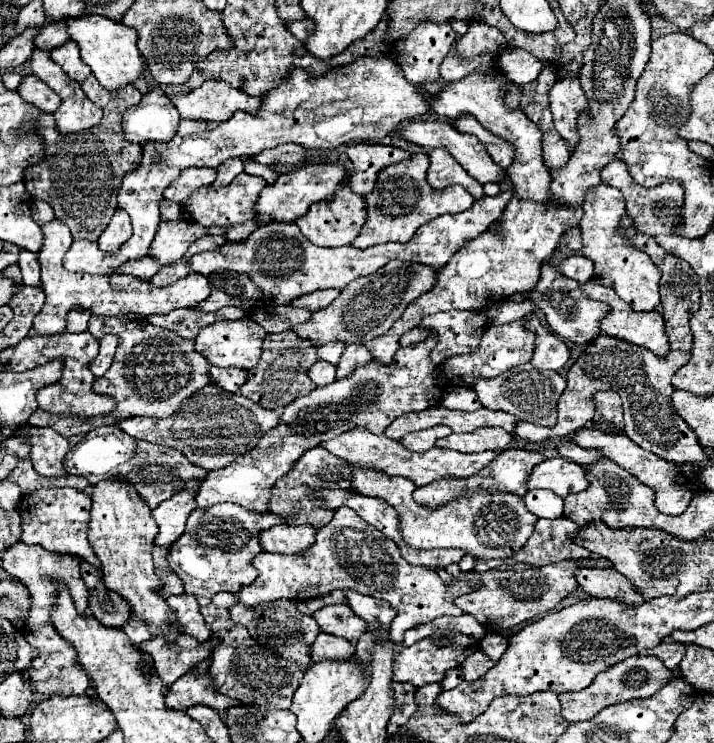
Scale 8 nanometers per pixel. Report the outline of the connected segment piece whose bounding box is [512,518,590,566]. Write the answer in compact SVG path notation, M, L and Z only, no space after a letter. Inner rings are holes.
M568 518L538 520L534 538L530 538L530 542L526 542L526 546L514 554L512 560L544 566L570 558L588 558L590 552L572 540L572 534L576 530L578 526Z

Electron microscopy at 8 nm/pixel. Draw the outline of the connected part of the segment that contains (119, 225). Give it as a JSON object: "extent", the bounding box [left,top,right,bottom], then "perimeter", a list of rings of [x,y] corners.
{"extent":[98,208,132,254],"perimeter":[[[116,208],[110,224],[102,232],[102,236],[98,238],[98,246],[100,246],[100,250],[114,254],[114,250],[118,250],[118,246],[122,246],[130,238],[130,234],[132,234],[130,216],[124,210]]]}

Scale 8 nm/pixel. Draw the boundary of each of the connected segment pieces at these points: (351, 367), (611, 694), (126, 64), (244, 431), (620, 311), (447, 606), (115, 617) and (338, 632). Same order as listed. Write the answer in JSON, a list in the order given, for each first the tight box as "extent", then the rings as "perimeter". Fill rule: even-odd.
[{"extent":[336,344,372,380],"perimeter":[[[348,344],[340,358],[340,364],[336,366],[336,378],[342,380],[342,378],[350,376],[356,368],[368,364],[370,360],[372,360],[370,352],[362,344]]]},{"extent":[560,656,676,722],"perimeter":[[[634,656],[634,658],[626,658],[622,662],[618,662],[618,666],[606,670],[606,674],[600,674],[594,684],[586,690],[580,692],[570,692],[570,694],[560,694],[560,704],[562,704],[562,716],[566,722],[580,722],[580,720],[592,720],[600,710],[618,704],[618,702],[626,702],[632,698],[650,698],[652,694],[656,694],[662,686],[666,686],[666,682],[676,678],[676,670],[666,668],[658,658],[654,656]]]},{"extent":[68,14,144,90],"perimeter":[[[100,14],[68,18],[68,24],[70,38],[80,46],[82,60],[92,68],[92,74],[106,90],[122,90],[124,86],[134,84],[138,78],[142,78],[144,62],[138,50],[138,34],[134,32],[134,28]]]},{"extent":[120,386,278,470],"perimeter":[[[206,386],[206,390],[198,390],[198,394],[186,398],[186,402],[168,418],[128,418],[126,422],[120,422],[120,428],[134,438],[180,450],[190,462],[206,470],[218,470],[250,452],[260,436],[278,422],[278,412],[264,410],[252,400],[226,392],[220,386]]]},{"extent":[580,280,668,356],"perimeter":[[[588,280],[584,284],[580,284],[582,294],[586,294],[586,298],[594,298],[600,302],[606,302],[610,306],[610,312],[600,320],[600,330],[608,336],[616,336],[622,340],[628,340],[632,344],[644,346],[648,350],[652,350],[658,356],[666,356],[668,354],[668,338],[664,332],[664,318],[658,312],[632,312],[630,306],[626,306],[626,302],[622,302],[614,290],[596,284],[596,280]]]},{"extent":[238,508,474,644],"perimeter":[[[338,508],[334,518],[316,532],[314,544],[302,554],[286,556],[260,552],[254,556],[254,568],[258,570],[258,578],[238,592],[238,600],[246,606],[254,608],[280,598],[308,600],[338,588],[350,588],[360,594],[382,598],[396,610],[396,618],[390,624],[390,638],[394,638],[394,644],[402,644],[402,636],[408,628],[438,616],[460,616],[462,610],[454,606],[454,598],[466,594],[466,590],[474,586],[470,574],[462,574],[448,586],[440,580],[436,570],[410,566],[400,556],[394,540],[386,538],[380,530],[374,530],[374,526],[362,520],[352,508]]]},{"extent":[80,560,132,628],"perimeter":[[[80,560],[82,578],[90,590],[90,610],[94,618],[108,628],[124,628],[126,622],[132,620],[132,610],[126,598],[108,590],[102,580],[102,572],[94,570],[86,560]]]},{"extent":[314,604,368,644],"perimeter":[[[336,604],[336,606],[326,606],[322,610],[316,610],[314,618],[322,632],[346,638],[352,644],[356,644],[358,638],[368,628],[366,622],[362,618],[358,618],[354,614],[354,610],[350,610],[350,606],[346,606],[346,604]]]}]

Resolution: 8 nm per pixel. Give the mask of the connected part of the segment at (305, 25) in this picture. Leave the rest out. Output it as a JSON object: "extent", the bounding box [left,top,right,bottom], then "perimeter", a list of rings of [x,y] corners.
{"extent":[286,20,314,40],"perimeter":[[[300,20],[300,22],[286,22],[286,26],[292,30],[292,34],[296,34],[298,36],[298,40],[306,40],[306,38],[310,38],[310,34],[312,34],[312,30],[314,30],[314,26],[312,26],[314,22],[310,22],[310,20]]]}

